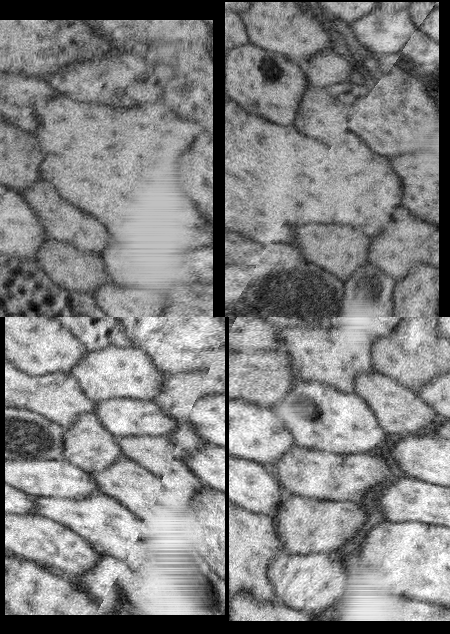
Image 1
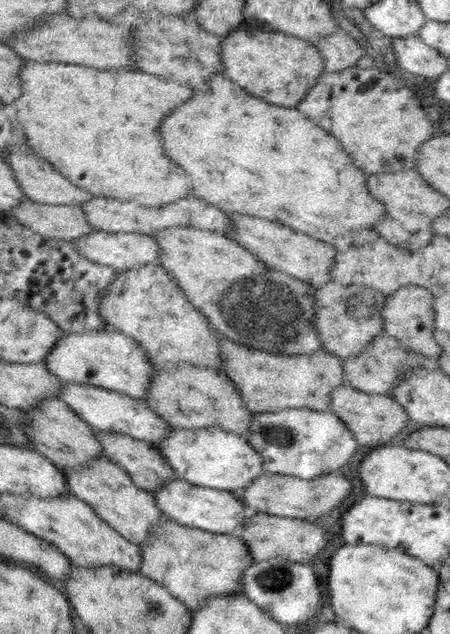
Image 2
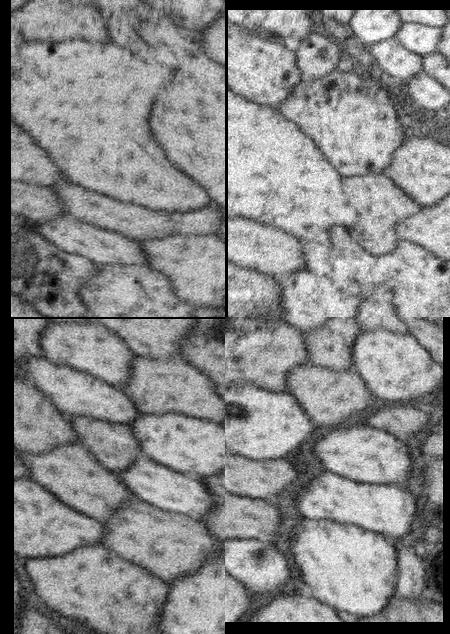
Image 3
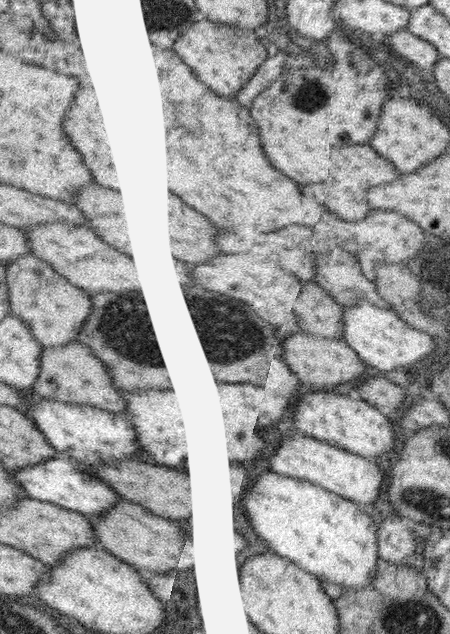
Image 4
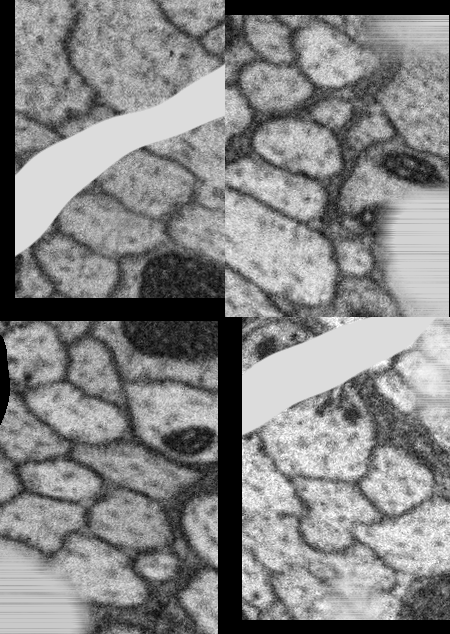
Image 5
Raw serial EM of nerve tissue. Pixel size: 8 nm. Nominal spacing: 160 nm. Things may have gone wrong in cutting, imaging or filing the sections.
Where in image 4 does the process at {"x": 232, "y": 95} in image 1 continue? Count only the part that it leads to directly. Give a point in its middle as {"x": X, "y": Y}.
{"x": 223, "y": 58}

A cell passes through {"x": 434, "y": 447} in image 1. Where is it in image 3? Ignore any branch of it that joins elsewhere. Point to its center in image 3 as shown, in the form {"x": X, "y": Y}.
{"x": 365, "y": 456}

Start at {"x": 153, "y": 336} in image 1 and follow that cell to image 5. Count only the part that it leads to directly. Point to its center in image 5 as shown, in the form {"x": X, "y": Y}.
{"x": 92, "y": 281}

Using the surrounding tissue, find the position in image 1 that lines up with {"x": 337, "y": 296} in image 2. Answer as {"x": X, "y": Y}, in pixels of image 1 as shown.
{"x": 344, "y": 278}

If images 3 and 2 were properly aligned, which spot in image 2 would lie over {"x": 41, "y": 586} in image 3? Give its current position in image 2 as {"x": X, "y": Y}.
{"x": 59, "y": 592}

